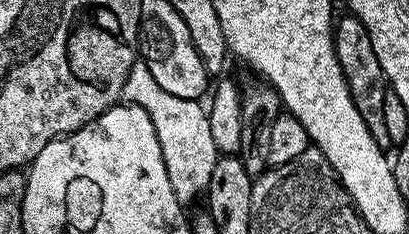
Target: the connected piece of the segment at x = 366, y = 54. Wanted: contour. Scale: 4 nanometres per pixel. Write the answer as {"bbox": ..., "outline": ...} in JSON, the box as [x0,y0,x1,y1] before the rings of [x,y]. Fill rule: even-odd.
{"bbox":[333,17,391,148],"outline":[[[339,17],[333,29],[334,51],[346,77],[352,104],[356,104],[356,112],[360,112],[364,124],[368,124],[368,132],[372,132],[376,144],[386,148],[391,145],[388,128],[384,128],[384,96],[388,93],[388,83],[382,74],[380,60],[376,60],[376,48],[372,48],[368,28],[359,18],[345,17]]]}

